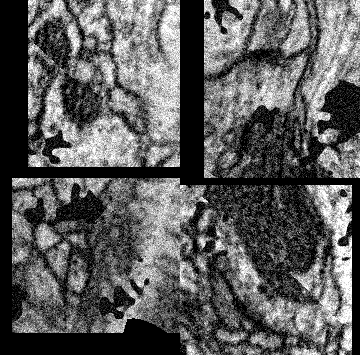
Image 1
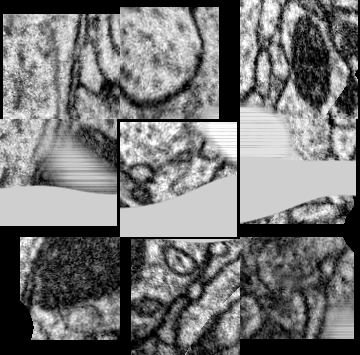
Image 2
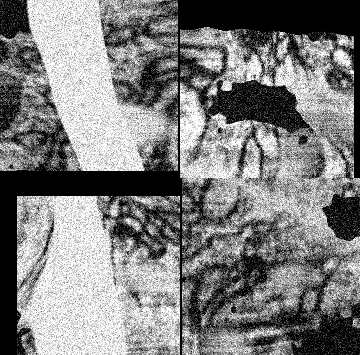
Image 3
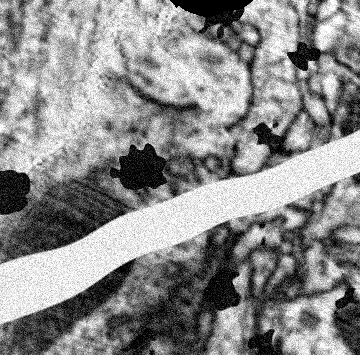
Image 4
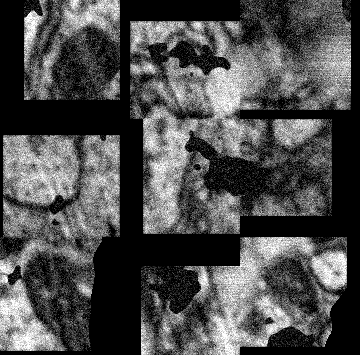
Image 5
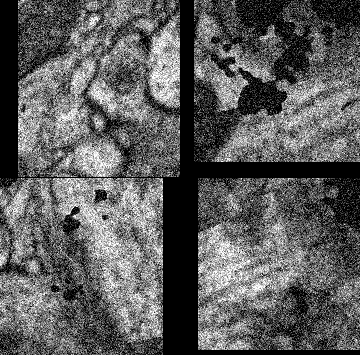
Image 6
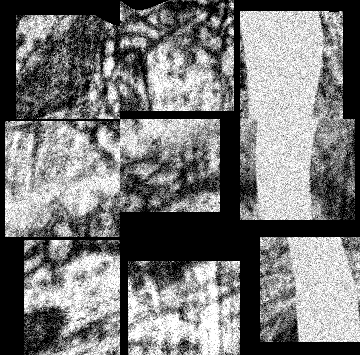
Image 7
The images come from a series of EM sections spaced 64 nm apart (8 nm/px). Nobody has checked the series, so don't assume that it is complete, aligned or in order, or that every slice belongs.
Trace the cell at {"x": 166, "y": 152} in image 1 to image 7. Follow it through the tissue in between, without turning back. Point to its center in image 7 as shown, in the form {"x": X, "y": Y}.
{"x": 63, "y": 150}

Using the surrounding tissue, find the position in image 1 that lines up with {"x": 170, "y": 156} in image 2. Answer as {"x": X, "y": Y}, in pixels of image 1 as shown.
{"x": 208, "y": 126}

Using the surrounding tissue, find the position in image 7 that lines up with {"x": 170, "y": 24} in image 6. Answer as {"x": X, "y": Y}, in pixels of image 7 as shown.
{"x": 166, "y": 44}

